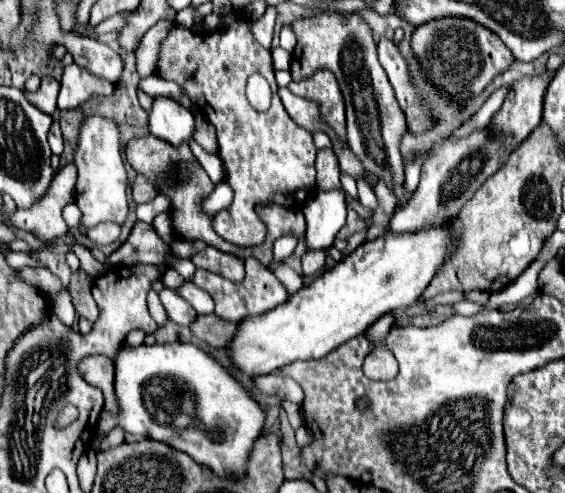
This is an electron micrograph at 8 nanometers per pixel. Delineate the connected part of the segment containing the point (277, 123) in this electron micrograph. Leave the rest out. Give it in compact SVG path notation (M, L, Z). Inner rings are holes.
M234 17L224 33L192 33L174 27L160 49L158 75L180 83L196 106L206 109L202 113L216 127L216 155L222 161L224 181L232 187L234 199L230 207L214 215L214 231L240 247L260 245L266 237L266 225L254 207L274 204L292 209L296 205L302 207L310 190L316 187L316 145L308 131L292 123L278 97L271 51L254 39L248 21L242 17ZM255 73L266 77L272 85L272 105L266 113L258 113L246 97L248 77ZM284 197L291 197L295 203L284 203Z

